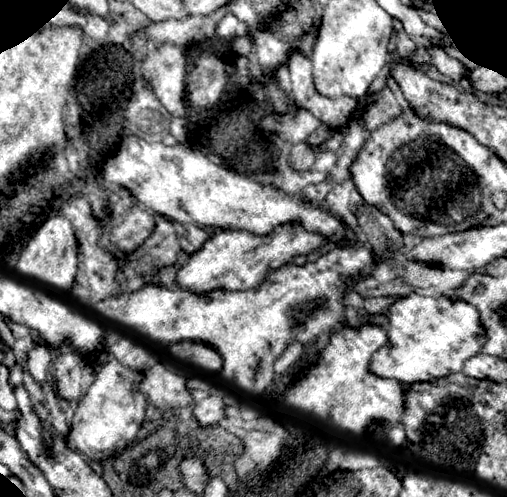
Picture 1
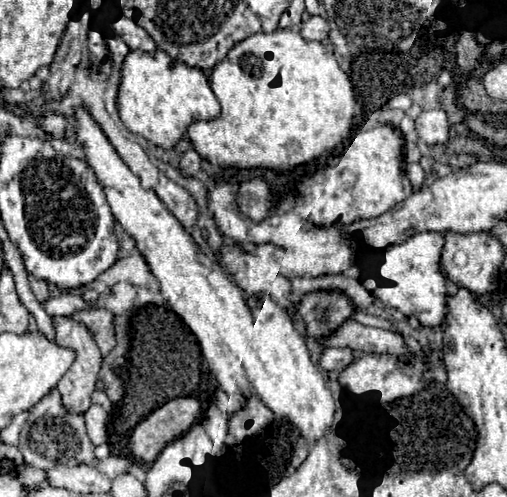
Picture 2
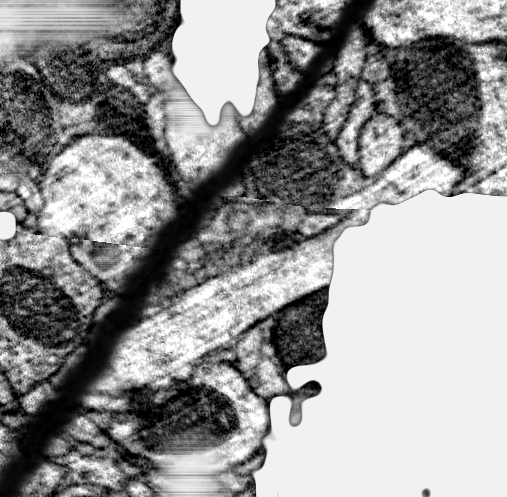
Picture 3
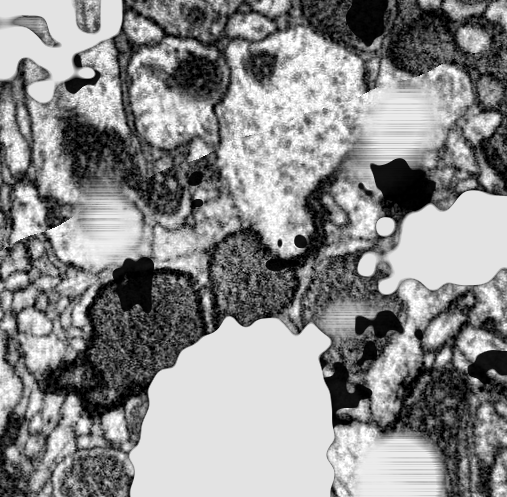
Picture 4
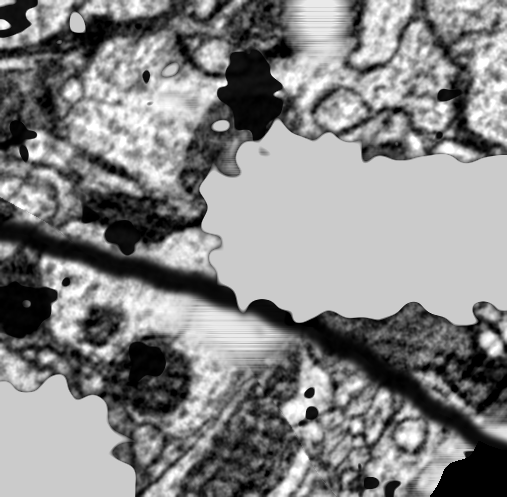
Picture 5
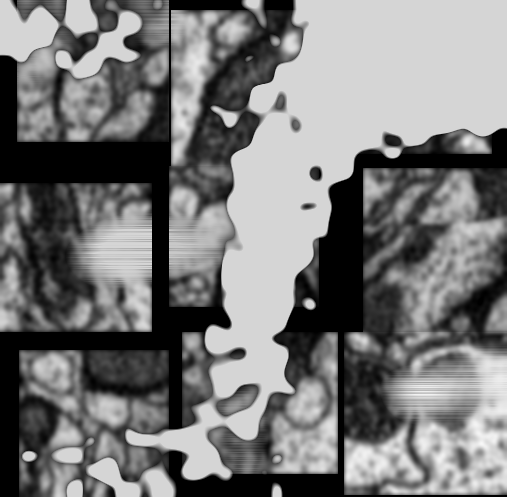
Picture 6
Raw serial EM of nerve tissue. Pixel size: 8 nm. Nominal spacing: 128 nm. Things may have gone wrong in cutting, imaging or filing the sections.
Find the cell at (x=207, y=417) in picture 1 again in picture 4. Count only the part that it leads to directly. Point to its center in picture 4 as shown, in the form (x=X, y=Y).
(x=478, y=130)

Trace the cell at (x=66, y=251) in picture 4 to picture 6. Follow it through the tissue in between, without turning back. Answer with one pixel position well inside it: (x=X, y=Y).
(x=224, y=225)

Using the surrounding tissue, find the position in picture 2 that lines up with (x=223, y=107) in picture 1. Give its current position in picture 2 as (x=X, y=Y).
(x=163, y=398)

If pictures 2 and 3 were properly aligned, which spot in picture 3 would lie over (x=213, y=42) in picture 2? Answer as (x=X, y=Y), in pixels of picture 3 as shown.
(x=77, y=292)

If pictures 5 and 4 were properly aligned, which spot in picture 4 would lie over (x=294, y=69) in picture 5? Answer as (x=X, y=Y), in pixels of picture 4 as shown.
(x=382, y=394)

